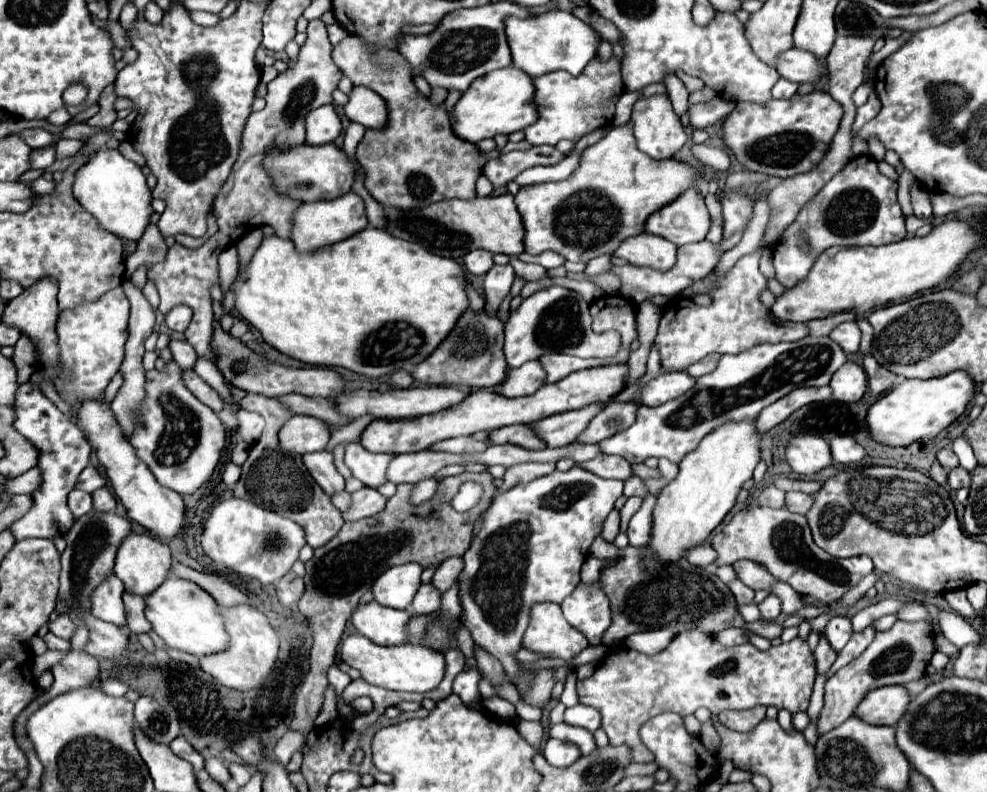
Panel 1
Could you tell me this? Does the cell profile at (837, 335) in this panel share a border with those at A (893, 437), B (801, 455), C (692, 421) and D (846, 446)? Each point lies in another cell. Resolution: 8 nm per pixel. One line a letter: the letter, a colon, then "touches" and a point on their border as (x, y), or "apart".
A: apart
B: apart
C: touches (838, 345)
D: apart

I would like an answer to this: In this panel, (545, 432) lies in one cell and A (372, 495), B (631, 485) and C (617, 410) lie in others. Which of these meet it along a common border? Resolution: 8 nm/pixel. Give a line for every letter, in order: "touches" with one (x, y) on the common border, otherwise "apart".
A: apart
B: apart
C: touches (590, 421)

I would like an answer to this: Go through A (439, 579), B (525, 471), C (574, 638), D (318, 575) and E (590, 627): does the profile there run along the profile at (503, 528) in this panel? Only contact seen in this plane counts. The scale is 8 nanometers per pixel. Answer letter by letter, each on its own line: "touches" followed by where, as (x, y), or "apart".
A: touches (462, 569)
B: touches (522, 484)
C: touches (530, 612)
D: touches (468, 548)
E: touches (569, 593)

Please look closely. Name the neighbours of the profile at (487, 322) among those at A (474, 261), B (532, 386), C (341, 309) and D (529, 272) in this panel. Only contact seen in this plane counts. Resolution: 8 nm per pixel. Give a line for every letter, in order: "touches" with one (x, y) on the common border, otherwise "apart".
A: apart
B: touches (505, 377)
C: touches (441, 341)
D: apart

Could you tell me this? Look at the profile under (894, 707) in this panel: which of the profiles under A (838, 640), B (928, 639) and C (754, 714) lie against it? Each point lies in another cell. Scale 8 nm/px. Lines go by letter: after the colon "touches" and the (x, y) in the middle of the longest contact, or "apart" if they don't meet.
A: apart
B: touches (875, 689)
C: apart

